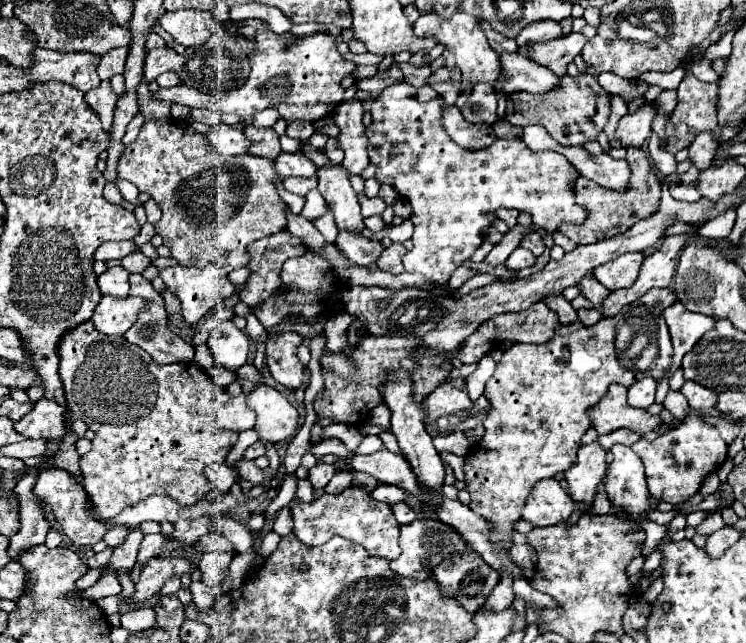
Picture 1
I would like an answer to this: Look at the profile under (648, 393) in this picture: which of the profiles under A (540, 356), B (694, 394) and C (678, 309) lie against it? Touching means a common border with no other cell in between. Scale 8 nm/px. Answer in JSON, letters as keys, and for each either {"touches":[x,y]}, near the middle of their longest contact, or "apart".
{"A":{"touches":[642,378]},"B":"apart","C":{"touches":[655,391]}}

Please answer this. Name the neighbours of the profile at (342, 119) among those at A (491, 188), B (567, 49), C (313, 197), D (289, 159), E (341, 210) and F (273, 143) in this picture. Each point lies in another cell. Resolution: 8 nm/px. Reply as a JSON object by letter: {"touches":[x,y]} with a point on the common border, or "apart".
{"A":{"touches":[367,144]},"B":"apart","C":"apart","D":"apart","E":{"touches":[346,168]},"F":"apart"}

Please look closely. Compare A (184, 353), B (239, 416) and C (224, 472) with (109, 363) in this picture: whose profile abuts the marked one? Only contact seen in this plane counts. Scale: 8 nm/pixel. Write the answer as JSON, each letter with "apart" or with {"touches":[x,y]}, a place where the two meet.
{"A":{"touches":[150,357]},"B":{"touches":[220,421]},"C":{"touches":[205,473]}}

